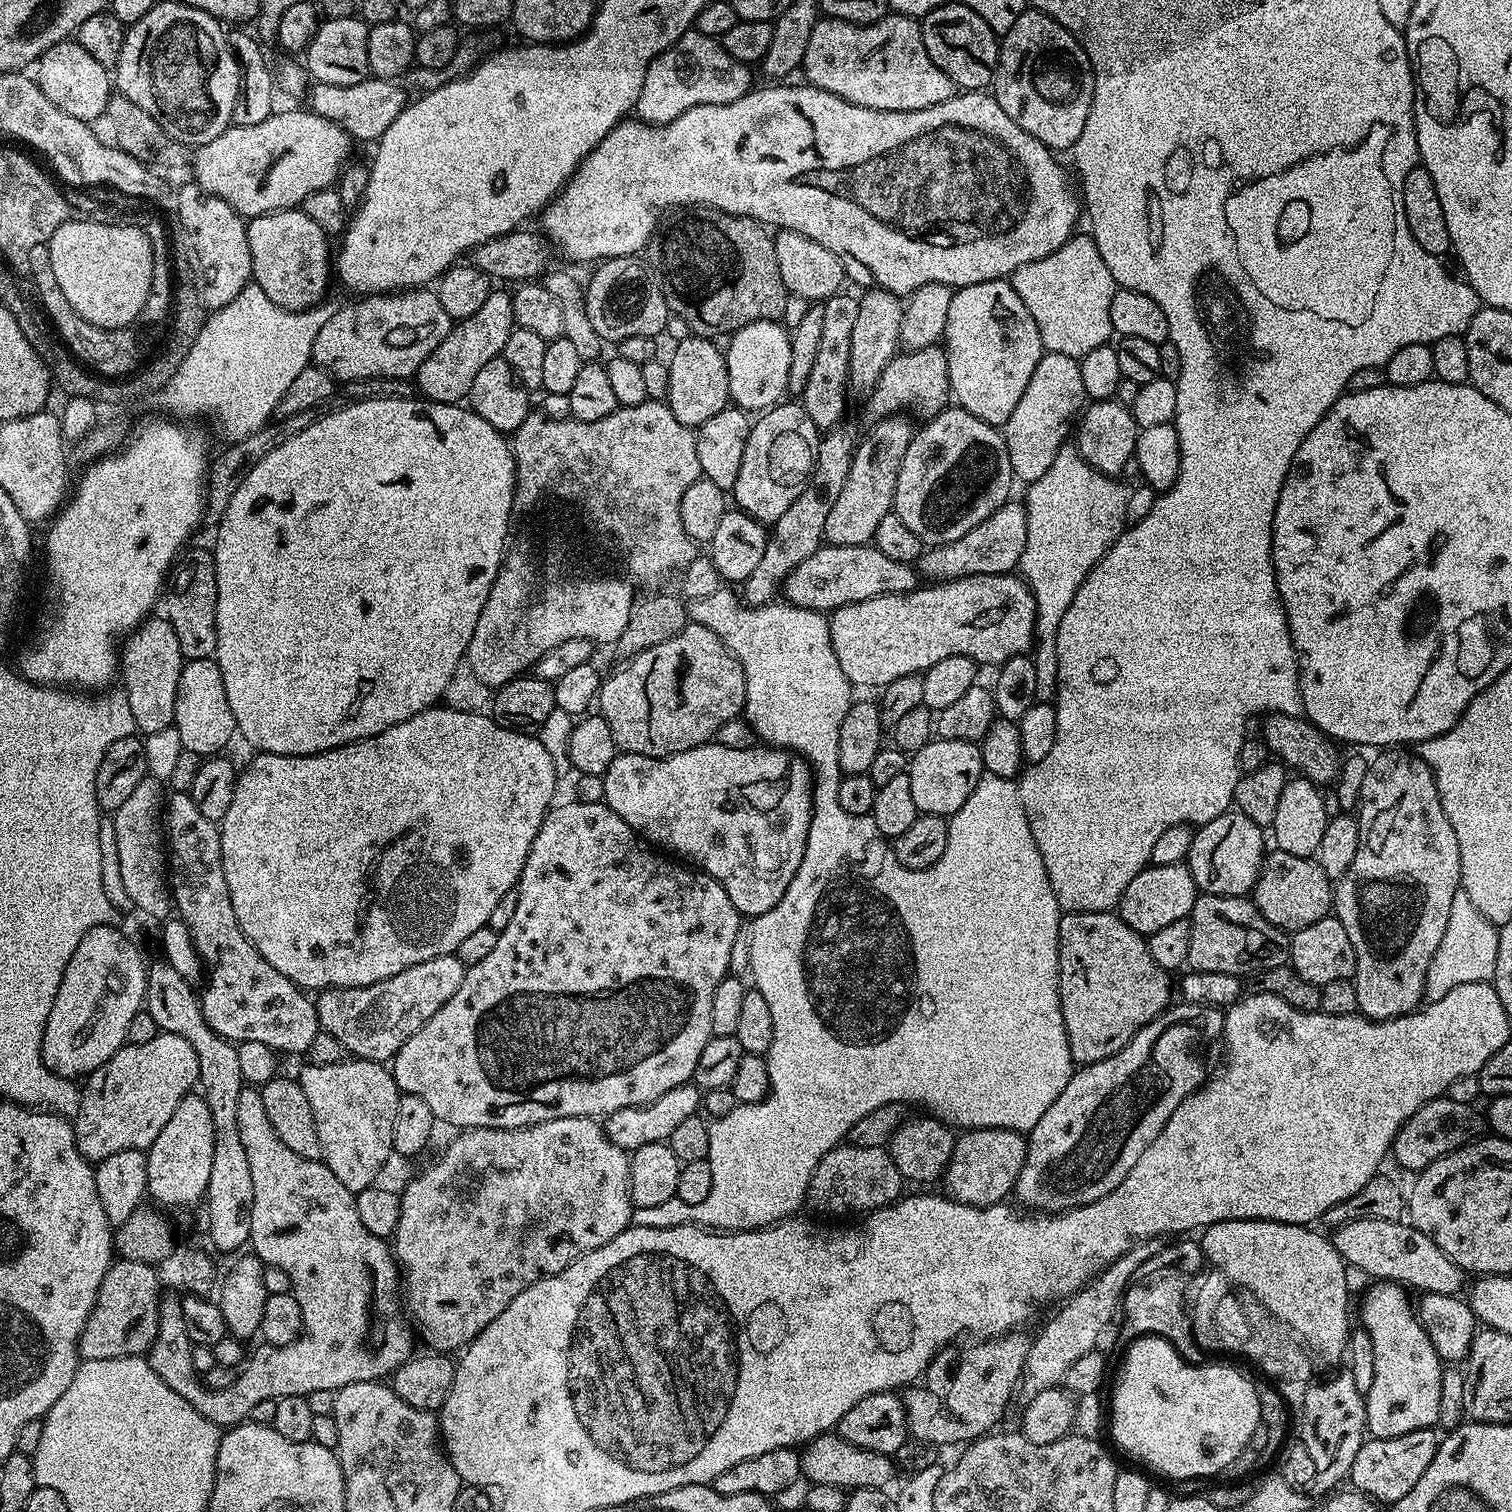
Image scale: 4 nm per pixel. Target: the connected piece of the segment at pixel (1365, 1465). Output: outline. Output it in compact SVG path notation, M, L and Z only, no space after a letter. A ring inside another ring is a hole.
M1432 1428L1414 1430L1410 1434L1402 1434L1398 1438L1365 1439L1358 1450L1358 1458L1354 1458L1354 1466L1350 1473L1350 1484L1355 1491L1384 1506L1397 1504L1426 1474L1426 1466L1434 1462L1434 1454L1438 1450L1440 1440Z

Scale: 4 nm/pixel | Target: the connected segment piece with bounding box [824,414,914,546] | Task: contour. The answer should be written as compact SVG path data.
M904 414L885 416L875 422L877 424L869 430L868 437L865 440L863 437L857 443L850 474L846 474L846 482L842 486L842 494L838 494L838 502L834 502L830 518L826 518L824 540L828 544L868 544L874 530L878 530L878 522L882 522L882 518L886 518L886 514L893 511L898 470L902 470L902 458L906 458L906 450L912 441L914 424L911 424L913 421Z

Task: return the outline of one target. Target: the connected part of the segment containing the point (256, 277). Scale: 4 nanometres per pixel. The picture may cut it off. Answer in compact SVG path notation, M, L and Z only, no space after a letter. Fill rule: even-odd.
M302 210L271 212L247 221L252 259L252 280L274 302L288 312L307 312L325 299L330 276L330 237Z

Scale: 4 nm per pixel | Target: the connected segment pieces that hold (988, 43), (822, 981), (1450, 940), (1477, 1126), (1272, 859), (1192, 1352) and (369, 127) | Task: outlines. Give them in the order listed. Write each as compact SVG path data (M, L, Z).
M945 2L927 12L919 21L920 37L926 46L926 54L960 90L984 90L991 85L996 71L996 53L998 51L997 33L988 30L979 16L963 2Z
M722 586L714 594L710 594L705 600L694 600L690 604L690 616L695 623L701 624L709 628L714 634L718 634L718 638L722 638L722 642L729 650L735 654L740 660L740 665L744 671L746 678L746 698L744 699L744 711L742 713L743 719L748 719L748 724L761 736L763 743L768 746L779 746L787 748L793 753L799 754L803 759L807 760L811 771L814 773L814 787L812 790L812 821L810 822L810 830L806 838L806 850L802 854L802 862L798 866L798 870L794 874L794 878L790 882L790 886L786 890L786 894L782 894L782 898L778 902L778 906L774 906L766 914L755 917L751 921L752 933L748 936L748 964L752 967L752 980L754 983L755 991L762 994L762 998L766 998L766 1006L770 1006L770 1018L774 1018L774 1038L770 1050L766 1053L768 1061L768 1086L769 1093L763 1100L759 1100L756 1104L737 1104L734 1110L730 1110L730 1114L725 1116L717 1116L708 1125L708 1133L710 1134L710 1146L708 1147L707 1161L710 1166L710 1178L712 1185L710 1186L710 1194L704 1199L703 1202L697 1204L687 1204L675 1198L662 1202L662 1206L654 1206L653 1208L636 1208L632 1213L632 1224L637 1228L669 1228L670 1226L682 1226L683 1224L699 1224L702 1228L710 1228L713 1230L723 1230L725 1232L752 1232L755 1228L771 1228L772 1225L780 1223L781 1220L787 1220L800 1208L800 1200L802 1201L808 1195L808 1183L814 1174L814 1170L818 1166L818 1162L826 1155L831 1148L837 1147L847 1137L849 1130L854 1126L860 1118L865 1118L871 1111L877 1110L878 1107L886 1106L887 1104L903 1104L911 1106L911 1104L925 1104L927 1111L933 1117L939 1118L949 1126L955 1126L960 1130L967 1130L970 1128L1005 1128L1006 1130L1014 1130L1015 1132L1029 1133L1034 1126L1038 1126L1038 1118L1042 1118L1042 1114L1046 1114L1046 1110L1050 1110L1050 1106L1054 1106L1054 1102L1058 1098L1058 1094L1062 1094L1062 1090L1066 1090L1066 1082L1070 1082L1072 1073L1074 1071L1074 1061L1070 1054L1070 1046L1066 1038L1066 1022L1062 1018L1062 1002L1060 1001L1060 918L1062 909L1058 906L1058 898L1054 898L1054 890L1050 878L1046 874L1046 862L1042 862L1042 854L1038 850L1038 846L1034 842L1034 834L1028 825L1028 815L1024 812L1024 807L1020 801L1020 790L1015 779L1007 780L998 774L990 774L985 772L980 777L978 786L974 786L974 794L970 794L970 798L966 798L966 802L961 806L958 811L948 820L948 841L946 842L946 850L942 854L942 858L938 858L938 862L934 862L929 868L922 870L910 870L906 866L902 866L898 862L898 858L893 854L889 841L878 830L878 826L873 822L871 815L867 816L851 816L842 810L842 806L838 806L838 786L840 785L840 777L842 775L840 767L838 766L838 730L842 718L846 718L846 710L850 710L850 706L854 702L854 686L846 678L846 674L842 674L842 666L838 666L838 654L834 654L834 646L830 642L830 628L828 626L829 617L822 612L815 612L809 608L799 608L787 602L773 602L770 604L762 604L759 606L745 606L742 603L741 597L736 596L731 592L731 587Z
M1463 890L1454 894L1454 902L1450 905L1450 922L1446 922L1446 934L1442 934L1442 943L1434 950L1434 958L1430 962L1430 970L1426 970L1426 986L1424 1000L1431 1002L1441 1000L1457 986L1466 982L1491 981L1494 966L1498 962L1497 925L1489 922L1470 902L1470 894Z
M1447 1098L1431 1100L1426 1106L1419 1108L1402 1126L1392 1143L1391 1155L1411 1174L1419 1174L1426 1166L1430 1166L1439 1156L1458 1150L1473 1138L1479 1137L1485 1131L1486 1120L1476 1113L1475 1107L1454 1102Z
M1272 850L1265 855L1264 865L1260 867L1260 876L1254 889L1254 903L1271 924L1291 934L1306 926L1314 926L1314 922L1333 911L1334 881L1315 858Z
M1147 1273L1129 1285L1121 1301L1120 1338L1126 1344L1141 1336L1162 1336L1175 1346L1176 1352L1188 1364L1202 1364L1205 1363L1206 1354L1193 1336L1185 1303L1182 1304L1181 1298L1176 1295L1176 1280L1175 1273Z
M373 78L358 82L358 86L330 86L313 83L306 96L307 107L314 114L342 126L342 130L346 130L353 141L376 142L390 126L390 122L394 122L394 118L398 118L398 114L402 114L404 109L405 89L403 87L400 89L398 85L400 84L390 80Z

